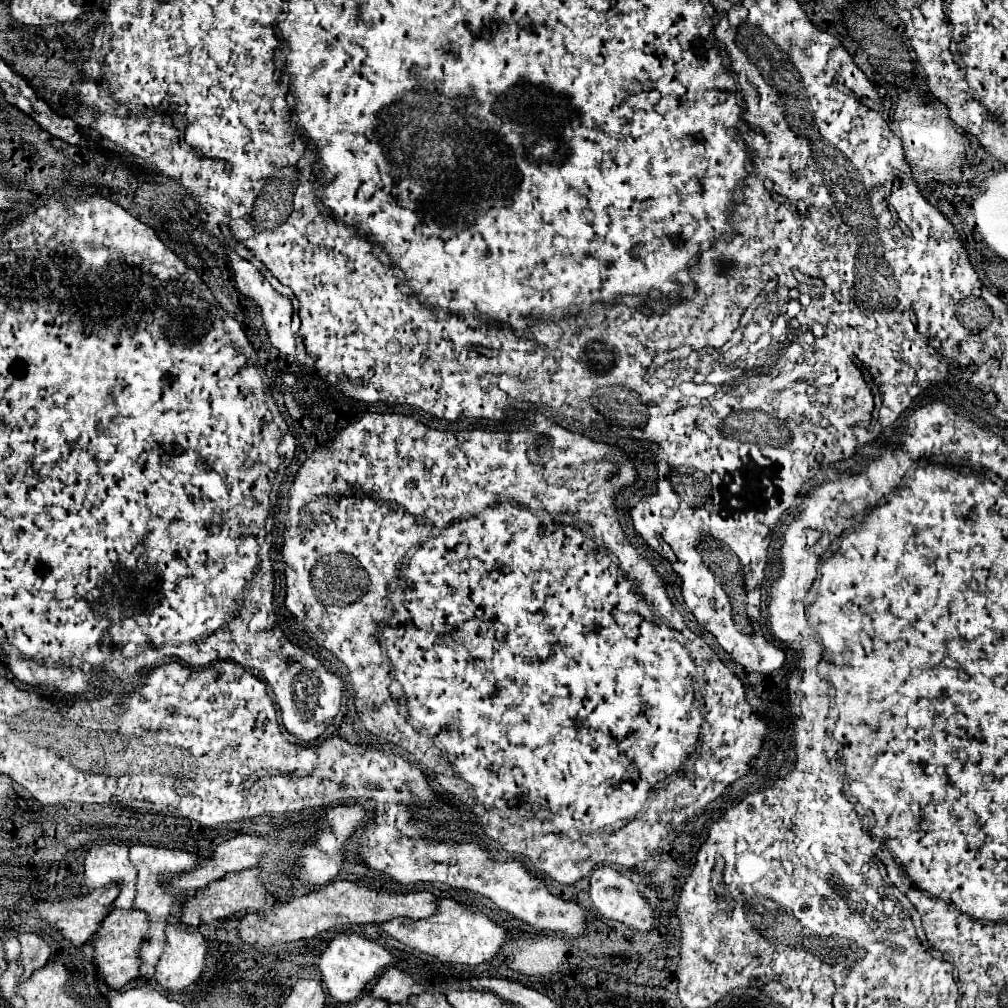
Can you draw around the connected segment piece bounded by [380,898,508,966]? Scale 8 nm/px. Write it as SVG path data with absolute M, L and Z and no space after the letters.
M444 898L438 902L438 908L434 912L434 916L422 918L422 920L412 920L412 918L396 918L390 922L380 924L380 928L396 938L398 942L420 950L428 956L438 958L440 962L446 964L482 964L488 962L494 954L500 952L502 944L508 940L508 932L504 926L494 924L488 916L470 910L466 906L462 906L460 902L452 900L452 898Z

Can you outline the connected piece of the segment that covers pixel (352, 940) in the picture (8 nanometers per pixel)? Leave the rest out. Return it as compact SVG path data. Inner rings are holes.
M338 934L328 944L326 952L320 958L320 972L322 972L322 980L324 980L324 986L328 988L330 996L336 1002L350 1004L364 992L368 982L372 982L388 966L394 966L398 962L400 960L396 956L392 956L386 948L382 948L380 944L376 944L376 942L368 940L368 938L362 938L358 934Z

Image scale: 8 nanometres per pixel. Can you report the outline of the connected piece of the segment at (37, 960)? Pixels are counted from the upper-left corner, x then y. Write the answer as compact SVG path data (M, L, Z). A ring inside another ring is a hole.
M26 932L26 934L20 934L18 940L20 940L20 964L24 966L24 974L20 982L24 982L26 978L32 976L34 970L46 966L52 950L50 950L50 944L36 934Z

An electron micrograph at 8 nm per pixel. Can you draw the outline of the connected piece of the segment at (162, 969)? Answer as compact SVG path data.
M182 924L166 928L166 946L156 964L154 980L166 990L182 990L196 982L204 970L206 940L200 932L188 932Z

